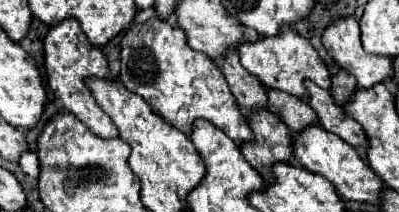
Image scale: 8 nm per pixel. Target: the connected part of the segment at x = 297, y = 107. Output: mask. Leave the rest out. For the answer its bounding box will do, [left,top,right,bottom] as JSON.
[267,87,317,131]

